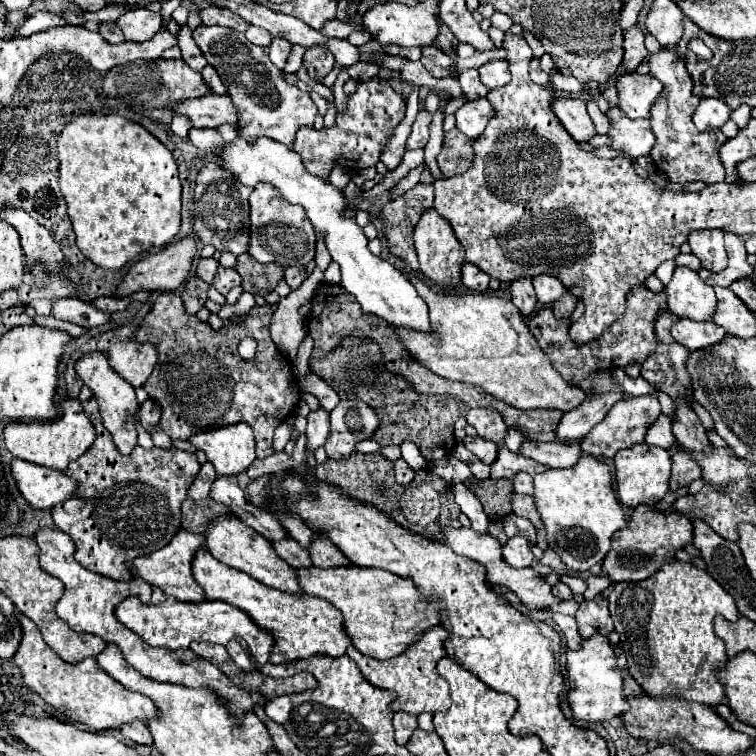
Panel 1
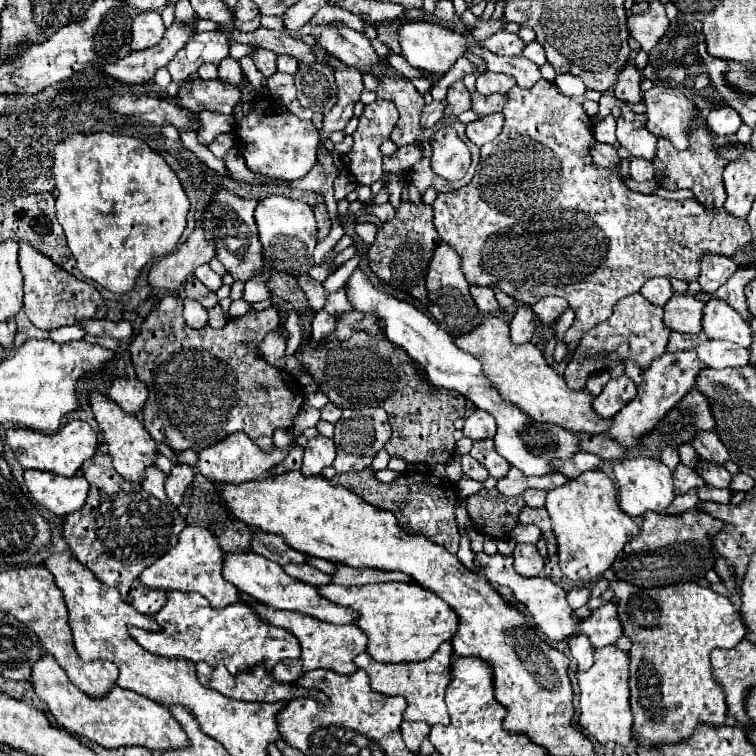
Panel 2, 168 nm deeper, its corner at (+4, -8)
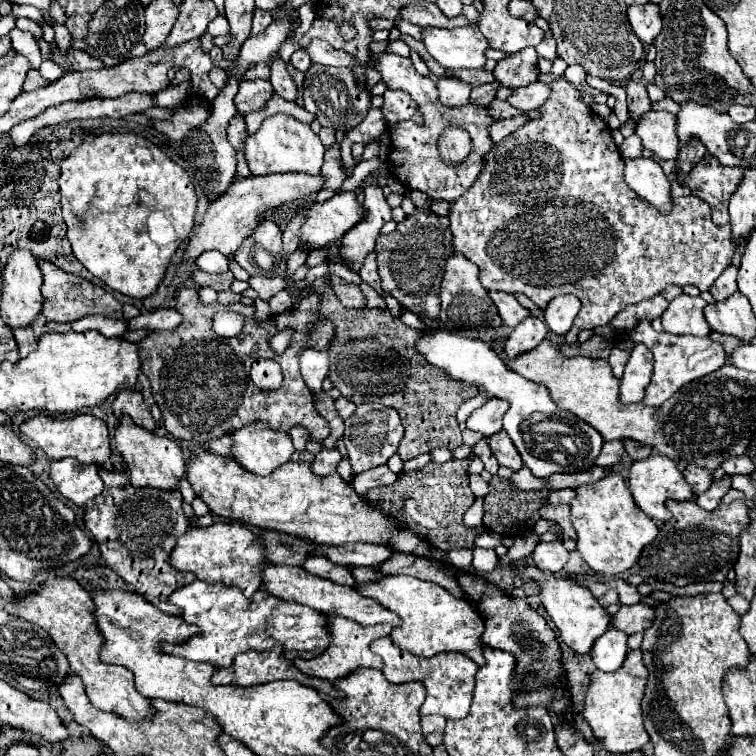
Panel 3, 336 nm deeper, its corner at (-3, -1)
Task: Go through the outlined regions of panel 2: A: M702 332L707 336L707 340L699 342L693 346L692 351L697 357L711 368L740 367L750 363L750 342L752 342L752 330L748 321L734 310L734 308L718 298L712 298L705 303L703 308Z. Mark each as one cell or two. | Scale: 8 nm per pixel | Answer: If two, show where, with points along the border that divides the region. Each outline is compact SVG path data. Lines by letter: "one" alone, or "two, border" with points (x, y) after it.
A: two, border (708, 339), (725, 339), (747, 349)

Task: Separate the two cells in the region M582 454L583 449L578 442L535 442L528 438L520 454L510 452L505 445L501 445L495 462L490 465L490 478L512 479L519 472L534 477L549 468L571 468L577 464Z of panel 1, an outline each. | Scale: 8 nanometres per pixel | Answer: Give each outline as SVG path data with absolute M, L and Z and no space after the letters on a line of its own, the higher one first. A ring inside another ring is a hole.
M528 438L521 448L523 455L539 464L546 465L550 469L571 468L577 464L583 454L583 449L578 442L563 443L533 441Z
M501 445L495 462L490 465L490 478L493 480L499 478L512 479L519 472L526 472L534 477L536 474L547 471L547 469L549 467L546 465L539 464L539 462L523 455L510 452L505 445Z

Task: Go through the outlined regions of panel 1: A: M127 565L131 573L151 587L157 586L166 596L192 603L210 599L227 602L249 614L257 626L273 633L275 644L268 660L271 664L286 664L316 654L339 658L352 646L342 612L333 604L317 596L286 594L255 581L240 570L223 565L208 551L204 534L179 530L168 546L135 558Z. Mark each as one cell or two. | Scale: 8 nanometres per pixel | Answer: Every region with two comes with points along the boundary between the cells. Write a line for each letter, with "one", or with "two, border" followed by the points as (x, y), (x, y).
A: two, border (206, 549), (201, 549), (192, 558), (191, 568), (194, 580), (210, 598)

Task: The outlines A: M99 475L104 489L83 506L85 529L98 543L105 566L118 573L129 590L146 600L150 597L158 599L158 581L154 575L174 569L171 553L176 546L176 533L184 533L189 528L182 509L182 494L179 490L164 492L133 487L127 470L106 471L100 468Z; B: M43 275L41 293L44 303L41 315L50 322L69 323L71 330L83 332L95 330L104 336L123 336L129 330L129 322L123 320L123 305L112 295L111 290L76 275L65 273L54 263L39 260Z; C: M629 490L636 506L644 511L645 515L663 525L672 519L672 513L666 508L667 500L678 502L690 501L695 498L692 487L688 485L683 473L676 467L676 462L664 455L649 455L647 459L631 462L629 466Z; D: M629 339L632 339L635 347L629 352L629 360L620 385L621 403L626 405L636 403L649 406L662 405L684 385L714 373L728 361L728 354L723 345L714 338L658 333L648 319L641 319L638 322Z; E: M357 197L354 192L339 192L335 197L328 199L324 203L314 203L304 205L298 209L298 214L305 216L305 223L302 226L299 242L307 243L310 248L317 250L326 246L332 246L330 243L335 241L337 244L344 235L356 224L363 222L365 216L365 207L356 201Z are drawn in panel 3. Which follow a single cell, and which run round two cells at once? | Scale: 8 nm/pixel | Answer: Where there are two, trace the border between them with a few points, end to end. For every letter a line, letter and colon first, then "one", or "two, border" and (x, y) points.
A: one
B: two, border (122, 320), (95, 313), (77, 318), (70, 325)
C: one
D: two, border (635, 344), (641, 342), (653, 358), (651, 378), (641, 402)
E: one

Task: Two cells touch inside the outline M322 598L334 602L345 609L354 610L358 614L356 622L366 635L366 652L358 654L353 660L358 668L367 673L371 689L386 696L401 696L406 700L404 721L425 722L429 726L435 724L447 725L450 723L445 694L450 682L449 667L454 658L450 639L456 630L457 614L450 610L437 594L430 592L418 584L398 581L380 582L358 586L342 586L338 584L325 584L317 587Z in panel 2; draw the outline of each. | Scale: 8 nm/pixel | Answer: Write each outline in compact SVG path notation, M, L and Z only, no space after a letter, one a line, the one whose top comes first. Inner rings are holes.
M398 581L358 586L325 584L317 587L322 598L358 614L356 622L366 635L366 654L382 664L417 662L430 658L439 645L450 641L456 630L457 614L437 594L418 584Z
M450 641L443 642L434 654L426 660L400 664L382 664L376 662L369 654L362 652L353 660L358 668L367 673L371 689L386 696L401 696L406 700L405 711L402 716L404 721L425 722L429 726L435 724L447 725L450 723L445 694L450 682L449 667L454 658L453 647Z

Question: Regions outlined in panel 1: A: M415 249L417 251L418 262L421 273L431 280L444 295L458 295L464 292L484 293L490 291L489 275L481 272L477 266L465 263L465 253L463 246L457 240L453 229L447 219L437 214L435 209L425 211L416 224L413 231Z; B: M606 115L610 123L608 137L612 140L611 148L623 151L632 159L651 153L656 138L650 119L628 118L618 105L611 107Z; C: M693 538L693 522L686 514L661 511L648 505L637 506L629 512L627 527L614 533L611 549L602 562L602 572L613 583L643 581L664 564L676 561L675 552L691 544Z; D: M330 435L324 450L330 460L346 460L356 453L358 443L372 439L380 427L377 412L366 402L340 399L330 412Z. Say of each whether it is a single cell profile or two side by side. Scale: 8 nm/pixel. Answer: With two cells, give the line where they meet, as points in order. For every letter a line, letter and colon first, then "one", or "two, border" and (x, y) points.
A: two, border (464, 262), (461, 266), (461, 281), (467, 291)
B: one
C: one
D: one

